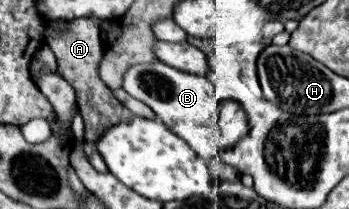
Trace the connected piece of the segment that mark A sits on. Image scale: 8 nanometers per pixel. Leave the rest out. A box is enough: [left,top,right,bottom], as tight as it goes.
[46,17,132,143]

